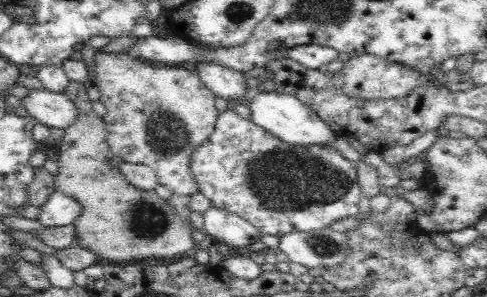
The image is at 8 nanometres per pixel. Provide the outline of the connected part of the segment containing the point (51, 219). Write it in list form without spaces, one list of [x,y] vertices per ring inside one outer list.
[[[61,191],[51,193],[39,208],[41,212],[35,219],[44,227],[63,227],[73,223],[77,215],[81,215],[81,204]]]

